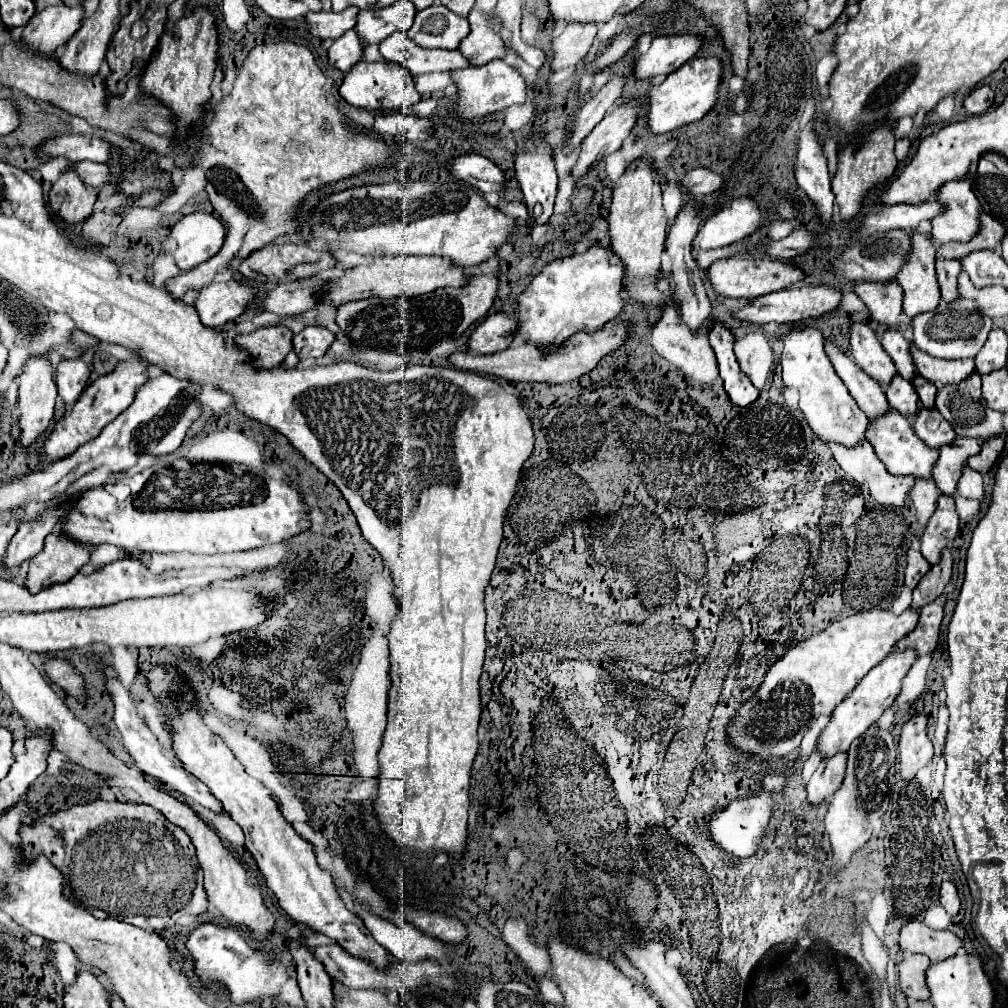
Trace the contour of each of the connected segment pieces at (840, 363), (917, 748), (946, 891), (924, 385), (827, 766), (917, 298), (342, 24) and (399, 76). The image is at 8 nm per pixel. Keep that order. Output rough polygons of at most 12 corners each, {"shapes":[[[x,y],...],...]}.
{"shapes":[[[825,342],[839,378],[867,414],[889,412],[885,390],[843,350]],[[913,716],[899,738],[905,782],[933,758],[927,718]],[[953,882],[941,884],[941,906],[947,914],[959,912],[957,888]],[[915,376],[913,386],[923,408],[935,408],[935,388],[929,380]],[[816,753],[805,763],[809,770],[809,804],[837,792],[845,776],[847,754],[829,760]],[[909,230],[913,250],[897,276],[909,320],[939,306],[935,246]],[[359,8],[305,16],[317,38],[339,38],[357,24]],[[357,62],[339,94],[355,108],[406,110],[419,102],[399,64]]]}

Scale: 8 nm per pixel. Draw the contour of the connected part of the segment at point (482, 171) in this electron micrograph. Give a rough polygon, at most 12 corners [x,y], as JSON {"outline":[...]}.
{"outline":[[459,154],[445,168],[455,178],[499,192],[501,168],[479,154]]}

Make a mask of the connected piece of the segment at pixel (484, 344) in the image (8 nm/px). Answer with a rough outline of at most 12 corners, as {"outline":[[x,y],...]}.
{"outline":[[489,314],[471,332],[467,348],[475,354],[505,350],[517,322]]}

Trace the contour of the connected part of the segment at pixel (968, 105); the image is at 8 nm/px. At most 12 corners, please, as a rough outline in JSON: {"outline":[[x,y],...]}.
{"outline":[[989,86],[975,88],[963,102],[967,116],[993,106]]}

